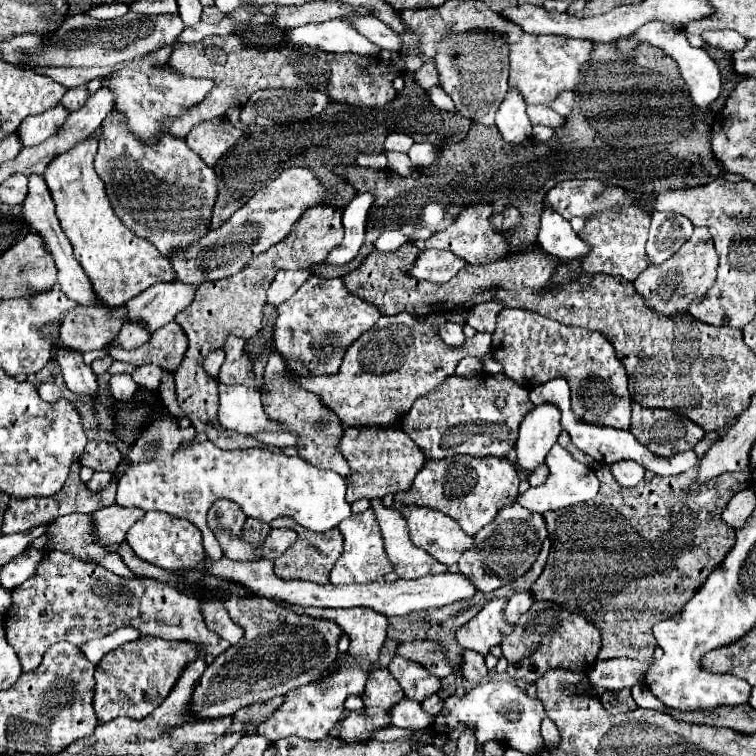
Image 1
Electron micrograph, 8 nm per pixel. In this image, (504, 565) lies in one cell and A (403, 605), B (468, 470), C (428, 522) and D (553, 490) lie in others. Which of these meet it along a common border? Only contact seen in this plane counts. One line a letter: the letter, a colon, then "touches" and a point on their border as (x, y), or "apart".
A: touches (469, 579)
B: touches (494, 517)
C: touches (466, 550)
D: touches (528, 509)

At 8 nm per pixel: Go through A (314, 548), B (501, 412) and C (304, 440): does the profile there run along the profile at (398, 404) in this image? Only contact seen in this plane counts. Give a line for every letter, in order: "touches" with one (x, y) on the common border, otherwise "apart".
A: apart
B: touches (423, 396)
C: touches (322, 401)

